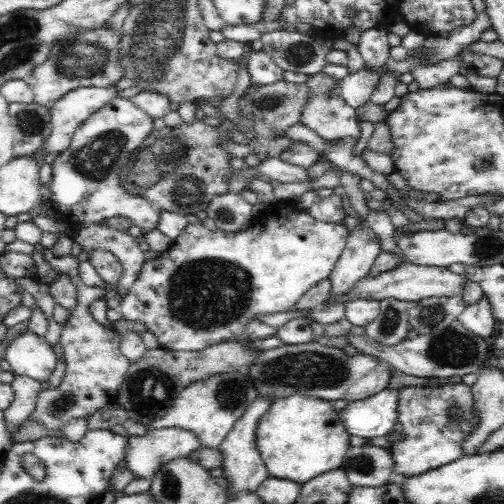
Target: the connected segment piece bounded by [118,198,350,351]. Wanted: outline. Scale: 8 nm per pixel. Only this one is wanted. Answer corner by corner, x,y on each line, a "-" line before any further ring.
294,198
293,200
280,200
268,206
264,205
265,210
250,222
250,229
244,229
236,233
225,232
219,229
211,232
208,228
205,228
201,222
186,226
182,234
173,241
169,250
166,250
164,254
161,254
158,258
145,262
143,270
140,270
140,274
138,274
138,278
136,278
136,282
132,284
132,287
123,296
118,306
123,319
132,320
132,322
142,322
142,324
146,326
146,330
150,331
158,339
161,349
200,351
208,346
231,342
242,337
245,334
244,327
246,324
248,324
250,320
254,320
258,314
276,314
276,312
290,310
312,286
316,286
321,280
328,279
328,276
330,276
332,270
334,270
334,266
336,266
336,262
339,261
342,251
346,247
348,236
350,235
350,231
347,230
344,224
320,222
310,216
308,209
300,210
296,202
298,202
298,198

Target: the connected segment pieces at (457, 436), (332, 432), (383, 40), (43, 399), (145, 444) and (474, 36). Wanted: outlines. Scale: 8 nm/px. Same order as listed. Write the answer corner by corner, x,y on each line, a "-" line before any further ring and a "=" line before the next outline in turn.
462,382
441,387
402,387
396,403
397,422
402,424
401,440
389,446
395,478
420,476
428,470
458,460
463,454
463,442
479,425
471,386
=
302,394
278,398
259,418
256,444
270,476
303,486
312,478
341,468
351,447
348,431
330,401
=
384,28
361,31
358,49
364,67
372,70
373,67
385,64
389,56
390,45
387,41
387,31
=
52,249
42,252
46,262
58,274
64,273
72,279
77,287
77,303
70,310
70,318
63,324
58,354
64,361
66,369
57,387
47,388
38,393
34,410
28,416
28,422
36,420
48,430
59,432
60,428
76,418
85,418
106,406
108,402
116,401
117,392
129,369
130,362
120,351
121,336
98,323
89,311
89,306
96,299
106,294
105,288
90,288
83,284
79,274
79,263
82,259
74,258
71,254
66,257
56,257
=
181,428
150,429
147,436
127,438
130,445
124,455
125,467
135,478
151,480
160,466
181,455
190,455
202,442
191,430
=
485,10
466,26
451,30
447,35
426,36
424,43
417,50
427,51
427,65
434,66
442,60
458,56
463,48
476,42
482,32
491,28
491,22

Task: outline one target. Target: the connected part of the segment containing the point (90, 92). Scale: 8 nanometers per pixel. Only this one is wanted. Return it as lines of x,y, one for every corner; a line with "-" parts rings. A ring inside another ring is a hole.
80,86
61,96
49,108
50,134
37,150
47,152
50,158
66,150
76,129
102,106
114,101
118,92
112,86

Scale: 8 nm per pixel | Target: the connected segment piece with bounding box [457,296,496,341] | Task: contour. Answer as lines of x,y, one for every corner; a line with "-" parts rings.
482,296
476,304
465,306
457,321
484,341
491,341
494,338
496,320
492,316
489,300
485,296

